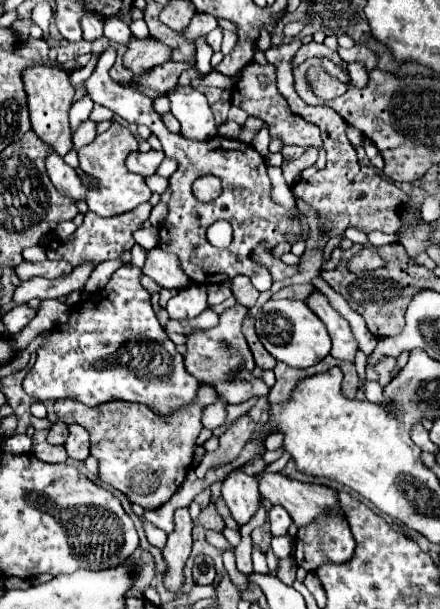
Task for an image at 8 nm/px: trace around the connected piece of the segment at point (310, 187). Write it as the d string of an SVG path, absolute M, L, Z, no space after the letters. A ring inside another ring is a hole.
M294 40L290 44L270 46L264 54L268 62L272 62L278 68L278 90L284 94L288 104L292 106L292 112L302 114L302 118L308 118L310 122L316 122L322 130L324 150L328 154L328 164L324 170L318 170L312 178L300 180L292 186L292 192L296 198L300 198L302 208L312 208L318 212L318 220L322 226L322 232L328 238L342 238L346 228L358 228L364 234L370 234L374 230L394 234L402 226L400 222L400 208L404 202L404 192L390 180L382 178L374 168L368 168L364 164L358 164L356 150L346 138L344 132L344 120L340 114L336 114L328 106L310 106L306 104L294 90L292 80L292 54L300 48L300 42Z

